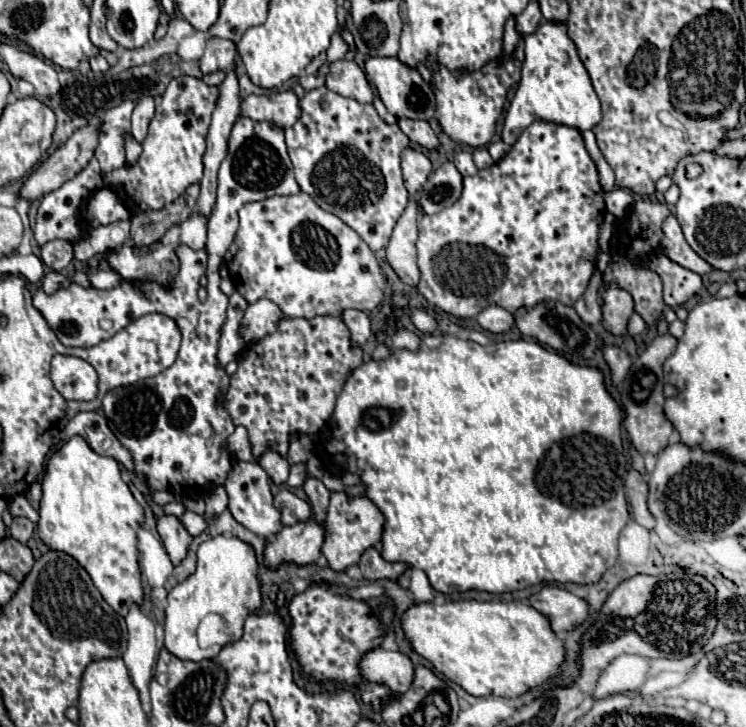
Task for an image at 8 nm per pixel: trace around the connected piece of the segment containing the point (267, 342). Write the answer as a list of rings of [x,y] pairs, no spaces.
[[[314,317],[314,327],[308,319],[282,319],[276,333],[266,335],[262,341],[252,343],[250,347],[244,347],[242,361],[238,363],[238,371],[230,377],[226,409],[234,425],[244,425],[248,429],[256,457],[260,457],[266,445],[274,445],[280,455],[286,455],[288,443],[296,433],[316,435],[326,425],[334,411],[336,397],[346,383],[348,371],[362,365],[362,349],[352,349],[350,331],[340,317]]]

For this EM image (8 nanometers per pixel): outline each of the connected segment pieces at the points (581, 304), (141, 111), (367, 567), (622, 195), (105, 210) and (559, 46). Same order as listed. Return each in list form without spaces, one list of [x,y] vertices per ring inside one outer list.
[[[596,269],[590,283],[588,283],[588,289],[574,303],[574,311],[588,325],[596,325],[596,323],[602,321],[602,307],[600,307],[600,297],[598,297],[600,281],[602,281],[602,273]]]
[[[142,97],[136,103],[136,109],[132,113],[132,137],[138,143],[144,141],[152,117],[154,117],[154,99],[152,97]]]
[[[370,547],[362,553],[358,567],[360,567],[364,579],[378,581],[378,579],[398,579],[404,573],[406,563],[388,563],[382,559],[378,549]]]
[[[614,189],[614,191],[608,191],[604,195],[604,201],[606,201],[606,209],[616,215],[616,217],[624,217],[628,213],[628,209],[632,207],[634,199],[630,195],[630,191],[626,189]]]
[[[104,187],[104,189],[96,191],[96,195],[92,197],[88,211],[86,211],[86,219],[94,227],[96,225],[108,225],[108,223],[130,219],[130,211],[112,189]]]
[[[542,23],[536,33],[524,39],[524,63],[522,79],[514,93],[514,99],[506,111],[502,141],[514,145],[520,133],[534,121],[550,121],[556,125],[568,125],[578,131],[588,131],[602,119],[598,95],[592,89],[588,71],[584,69],[572,39],[562,23]]]

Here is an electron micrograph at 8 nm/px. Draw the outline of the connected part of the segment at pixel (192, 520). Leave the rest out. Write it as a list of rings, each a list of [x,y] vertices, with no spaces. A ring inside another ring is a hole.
[[[184,511],[178,519],[182,521],[182,525],[186,527],[186,531],[188,531],[190,535],[200,535],[200,533],[208,527],[206,521],[204,521],[200,515],[192,513],[192,511]]]

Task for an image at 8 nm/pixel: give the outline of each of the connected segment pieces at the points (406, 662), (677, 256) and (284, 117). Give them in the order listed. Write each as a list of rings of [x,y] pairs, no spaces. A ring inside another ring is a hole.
[[[374,649],[360,663],[362,675],[372,683],[384,683],[392,691],[406,693],[414,681],[414,663],[400,651]]]
[[[670,215],[666,221],[664,221],[664,239],[662,239],[662,251],[666,257],[670,257],[674,263],[698,273],[698,275],[704,275],[704,273],[710,273],[714,271],[714,267],[710,263],[706,263],[700,255],[696,255],[692,251],[692,247],[686,243],[684,239],[684,233],[680,229],[680,223],[676,221],[674,215]]]
[[[292,89],[270,95],[250,95],[242,99],[244,117],[250,117],[254,121],[268,121],[278,129],[294,125],[300,113],[300,101]]]

